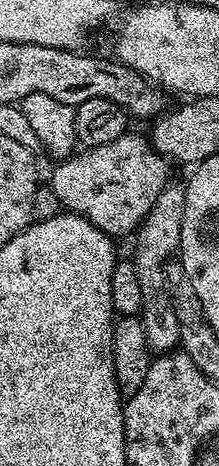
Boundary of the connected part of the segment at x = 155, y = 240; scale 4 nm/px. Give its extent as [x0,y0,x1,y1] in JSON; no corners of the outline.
[134,185,186,353]

